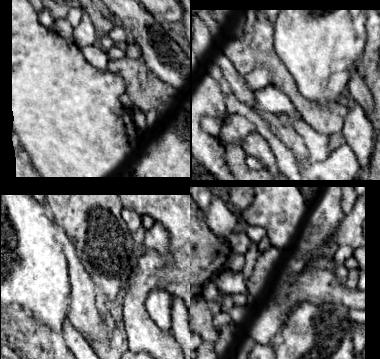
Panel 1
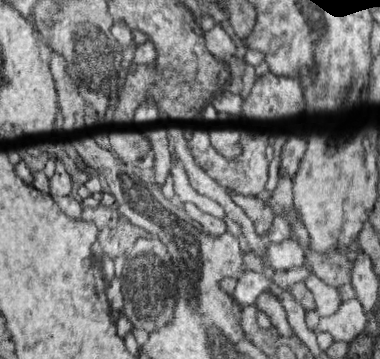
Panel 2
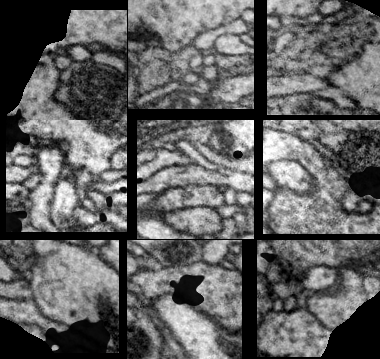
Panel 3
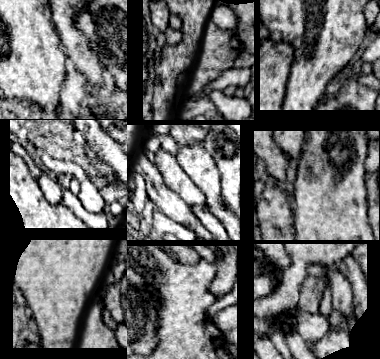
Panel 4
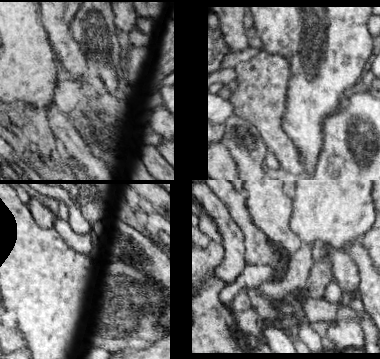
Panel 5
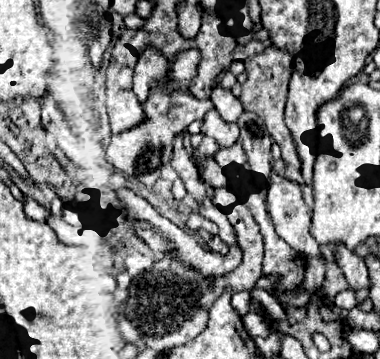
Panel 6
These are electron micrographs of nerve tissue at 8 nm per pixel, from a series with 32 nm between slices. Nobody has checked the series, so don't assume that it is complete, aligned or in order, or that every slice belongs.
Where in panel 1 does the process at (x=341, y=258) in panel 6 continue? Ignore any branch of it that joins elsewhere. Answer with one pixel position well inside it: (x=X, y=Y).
(x=359, y=133)

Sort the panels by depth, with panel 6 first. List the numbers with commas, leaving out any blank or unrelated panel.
6, 5, 4, 3, 2, 1

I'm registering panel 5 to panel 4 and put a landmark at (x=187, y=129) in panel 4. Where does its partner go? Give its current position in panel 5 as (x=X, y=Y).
(x=168, y=117)

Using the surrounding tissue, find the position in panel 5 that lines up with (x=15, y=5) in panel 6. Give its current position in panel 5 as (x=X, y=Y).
(x=17, y=6)

